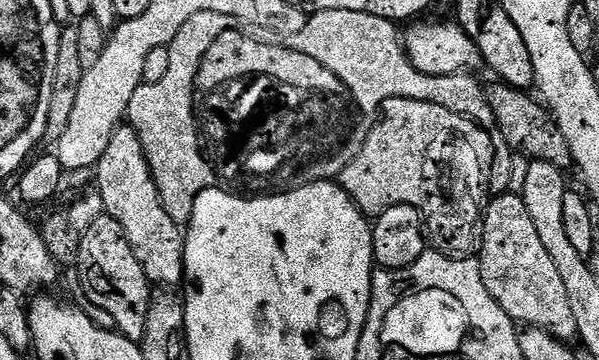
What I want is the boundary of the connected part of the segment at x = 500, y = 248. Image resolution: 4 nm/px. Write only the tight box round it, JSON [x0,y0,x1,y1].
[477,194,579,342]

